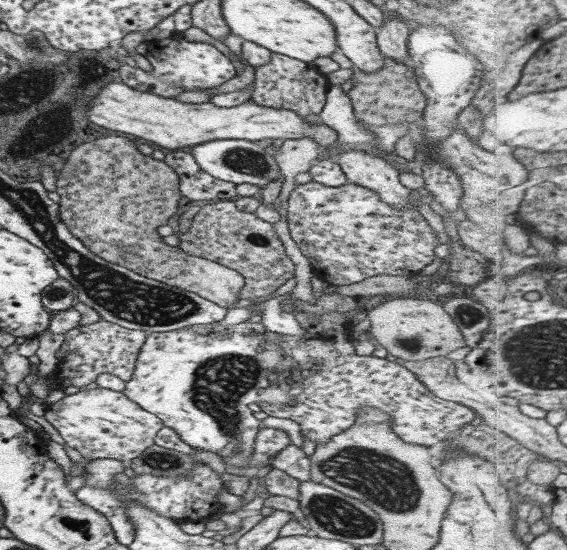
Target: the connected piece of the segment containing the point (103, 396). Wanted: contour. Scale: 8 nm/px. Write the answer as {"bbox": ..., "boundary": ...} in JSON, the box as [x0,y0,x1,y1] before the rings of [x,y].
{"bbox":[43,387,163,464],"boundary":[[[98,387],[46,405],[43,417],[58,431],[65,445],[76,449],[84,459],[115,459],[125,464],[150,447],[163,426],[155,415],[140,409],[121,392]]]}

